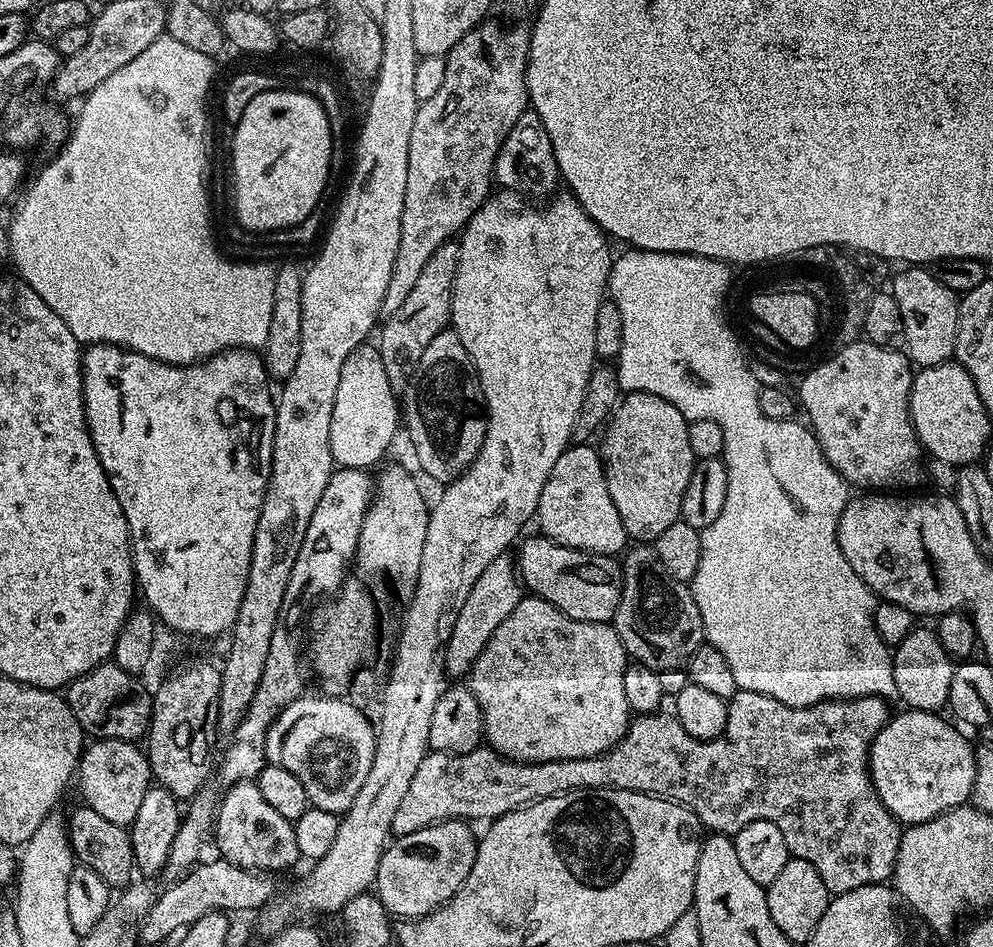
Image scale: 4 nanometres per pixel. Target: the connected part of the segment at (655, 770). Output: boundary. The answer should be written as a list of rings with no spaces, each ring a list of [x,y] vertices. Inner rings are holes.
[[[737,691],[728,701],[728,721],[723,736],[716,740],[696,740],[679,722],[675,715],[668,714],[640,714],[628,725],[628,733],[615,744],[609,752],[594,758],[574,758],[573,760],[555,760],[554,762],[538,762],[537,764],[520,764],[517,760],[507,760],[506,757],[498,755],[493,748],[481,746],[469,752],[434,752],[429,751],[428,755],[422,758],[414,778],[410,782],[410,790],[406,790],[406,798],[402,798],[402,806],[398,806],[394,813],[392,823],[392,836],[405,836],[414,834],[414,830],[422,830],[431,824],[438,824],[442,820],[462,820],[465,822],[477,822],[484,820],[491,822],[497,816],[513,812],[516,808],[523,808],[525,804],[532,804],[535,800],[561,796],[564,792],[582,792],[586,788],[617,788],[618,790],[630,790],[631,792],[645,792],[651,796],[661,796],[667,800],[673,800],[675,804],[684,804],[695,816],[700,819],[705,829],[716,834],[735,834],[742,830],[750,822],[769,820],[782,830],[782,838],[786,838],[786,846],[789,853],[797,860],[810,862],[814,870],[822,878],[826,890],[830,894],[839,894],[846,890],[858,890],[858,886],[867,884],[882,884],[892,879],[892,871],[898,858],[898,846],[900,845],[900,833],[902,825],[895,820],[886,810],[886,806],[878,798],[878,794],[872,785],[872,775],[868,772],[868,755],[872,749],[872,743],[876,735],[886,726],[890,719],[888,712],[889,701],[878,696],[860,696],[856,700],[823,700],[821,704],[811,704],[805,708],[786,706],[766,694],[757,692]]]

